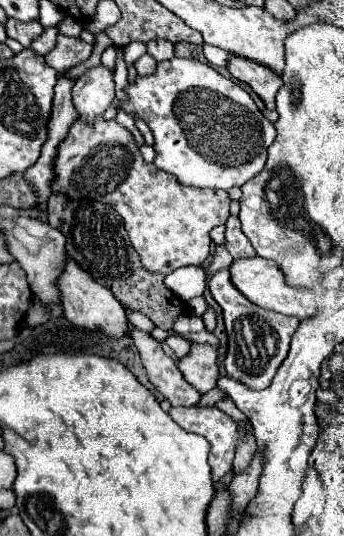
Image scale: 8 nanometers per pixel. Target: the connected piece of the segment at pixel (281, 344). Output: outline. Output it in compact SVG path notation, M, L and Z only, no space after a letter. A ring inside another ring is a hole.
M224 267L210 277L208 289L224 311L224 323L226 323L226 333L228 333L228 355L224 359L224 367L228 375L236 377L238 381L244 381L250 389L266 389L272 383L276 369L282 365L284 357L288 355L290 339L294 331L298 329L300 321L296 321L294 317L260 309L254 303L250 303L232 285L230 267ZM252 349L254 349L254 357L252 357Z

